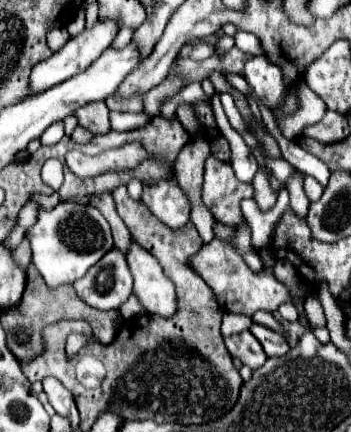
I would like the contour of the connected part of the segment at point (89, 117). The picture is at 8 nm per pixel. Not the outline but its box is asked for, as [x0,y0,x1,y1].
[76,101,112,135]

